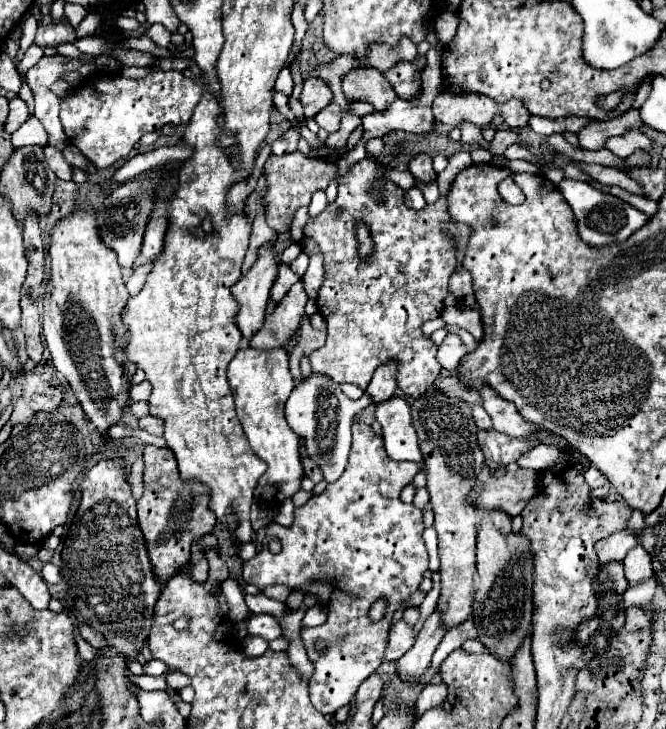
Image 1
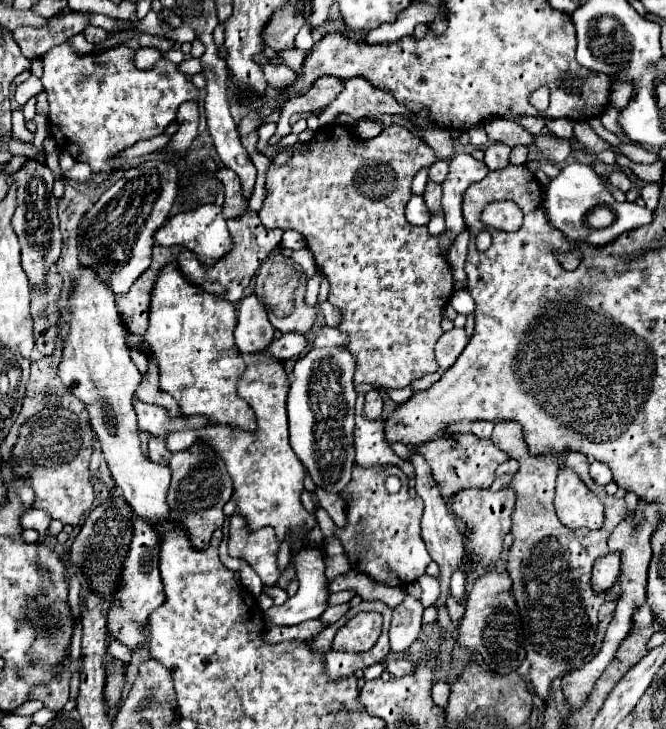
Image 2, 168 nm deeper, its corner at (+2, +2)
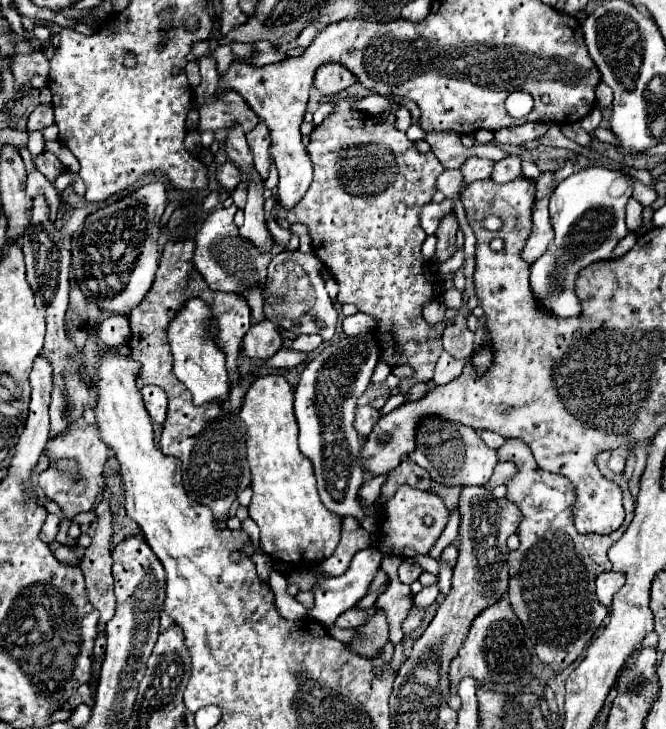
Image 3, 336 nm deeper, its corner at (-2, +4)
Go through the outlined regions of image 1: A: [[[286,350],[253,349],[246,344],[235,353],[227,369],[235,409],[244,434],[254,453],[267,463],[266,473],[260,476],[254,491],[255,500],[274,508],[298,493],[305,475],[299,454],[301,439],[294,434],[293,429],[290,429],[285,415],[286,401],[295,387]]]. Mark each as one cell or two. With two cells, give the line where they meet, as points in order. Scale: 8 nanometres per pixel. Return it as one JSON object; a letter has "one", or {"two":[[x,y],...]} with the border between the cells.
{"A":"one"}

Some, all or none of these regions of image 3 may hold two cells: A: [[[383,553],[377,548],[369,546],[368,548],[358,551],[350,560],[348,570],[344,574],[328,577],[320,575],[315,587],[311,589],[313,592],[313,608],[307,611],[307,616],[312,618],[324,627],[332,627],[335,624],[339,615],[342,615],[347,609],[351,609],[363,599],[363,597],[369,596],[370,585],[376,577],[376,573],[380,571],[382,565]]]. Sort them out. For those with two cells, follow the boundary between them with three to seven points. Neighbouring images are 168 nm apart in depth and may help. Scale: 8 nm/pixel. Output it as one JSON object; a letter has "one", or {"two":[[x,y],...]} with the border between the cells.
{"A":"one"}

